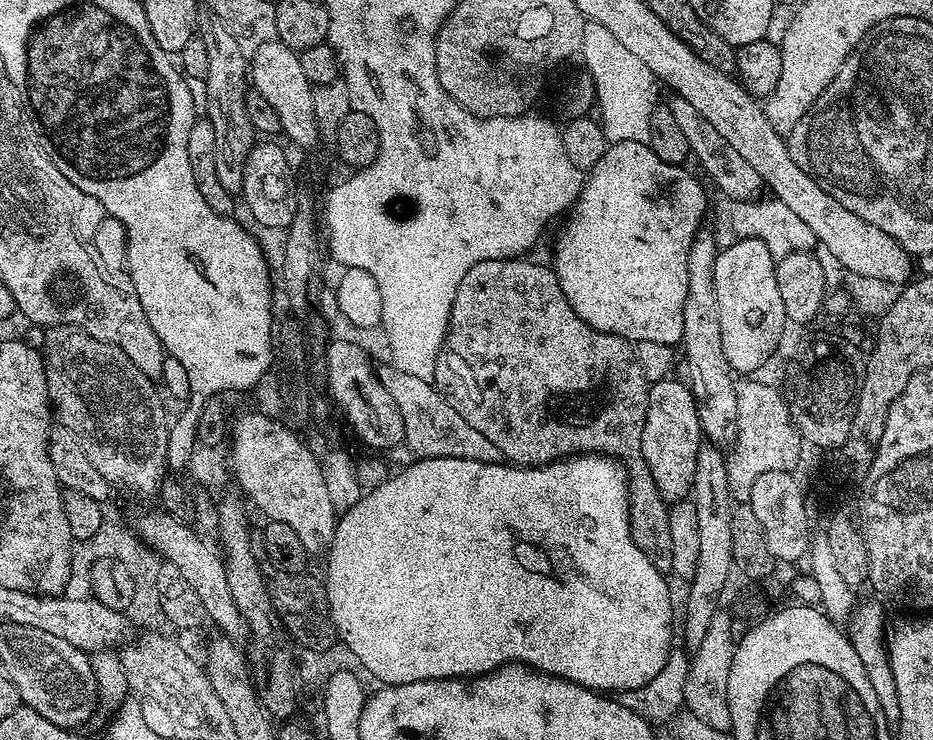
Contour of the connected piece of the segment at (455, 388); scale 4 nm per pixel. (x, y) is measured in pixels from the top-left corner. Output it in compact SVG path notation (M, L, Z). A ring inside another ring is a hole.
M509 258L506 260L483 260L470 270L466 270L466 278L458 286L454 294L454 306L450 310L448 319L448 333L444 335L444 345L440 347L440 353L436 355L436 365L432 380L440 395L448 400L474 430L484 434L494 446L498 446L501 457L505 461L517 466L535 466L537 464L551 464L553 460L562 460L569 456L581 454L599 454L601 456L611 456L623 464L628 472L628 525L634 546L642 550L654 562L654 566L662 573L672 572L672 547L670 546L670 522L668 521L668 509L670 507L667 500L658 494L658 486L654 482L654 474L650 474L650 466L646 466L646 458L642 454L642 430L646 422L646 402L648 401L648 390L650 381L642 374L642 366L638 366L636 361L635 347L629 341L623 340L621 336L615 336L609 332L599 332L594 330L566 302L566 294L562 294L562 286L558 282L555 271L544 264L535 264L528 258Z

